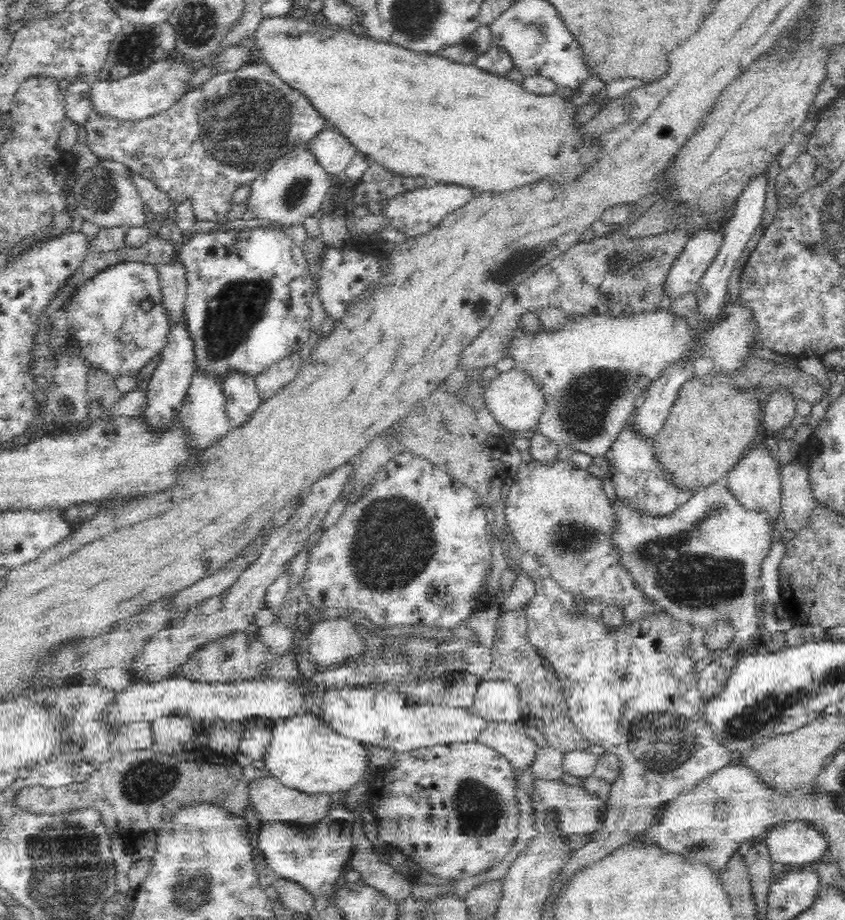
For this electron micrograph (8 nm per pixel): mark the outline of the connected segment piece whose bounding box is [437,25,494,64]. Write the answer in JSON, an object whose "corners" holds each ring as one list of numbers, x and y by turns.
{"corners":[[480,25,469,37,440,50,437,55,453,62,473,64,478,55,484,54,492,47,493,39,489,25]]}

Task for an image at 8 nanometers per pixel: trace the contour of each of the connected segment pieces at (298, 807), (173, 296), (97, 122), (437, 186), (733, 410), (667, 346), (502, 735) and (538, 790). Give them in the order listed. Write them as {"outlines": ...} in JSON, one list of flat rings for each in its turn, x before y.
{"outlines":[[[266,775,260,780,254,780,249,784,249,801,253,810,257,813,257,818,262,820,281,820,294,824,311,825,322,820,328,813,330,797,336,795,305,794,295,789,282,785,280,780,274,776]],[[173,261,167,264,154,265,159,275,160,290,163,295,163,306,168,314,170,326,181,323,185,318,187,298,187,277,185,267]],[[252,62,238,68,238,70,226,70,226,72,217,73,211,79,202,83,198,88,188,91,175,105,168,110,162,110,158,114,142,118,142,120,120,120,117,116,96,115,84,124,86,131,86,144,90,150,102,160,113,160,125,164,133,172,137,172,146,178,149,178,162,192,167,193,172,203,184,203,187,199,191,200,193,212,196,220,213,220,222,222,234,212,232,205,232,194,245,184,255,181,264,171,268,170,272,163,281,156,284,156,288,150,294,146,308,145,311,138,314,138,321,130,330,127,327,118,320,114,319,110,312,104,312,101,299,90,292,88,287,82,284,82,275,70,267,62]],[[429,182,427,186,388,198,388,200,383,202,382,215,390,218,390,226,394,226,398,232,402,232,407,238,418,238,429,234,453,210,467,205,475,197,475,194,475,190,470,187,450,183]],[[704,374,686,382,670,409,662,430,655,436,657,459,680,488,703,488,723,481,750,448,762,424,762,398]],[[659,309,650,314,612,318,592,316,576,322,568,321,557,331,542,329,535,335,526,331,516,333,515,341,507,346,505,356,514,359,513,368,528,370,536,377,536,385,543,392,546,408,535,431,547,436,563,447,588,454,591,457,606,456,618,432,626,426,630,414,635,412,639,399,651,383,664,373,664,366,682,358,692,344,694,323,674,317,669,310]],[[489,719,487,728,477,737,476,742,496,750,516,771,529,768,539,750,533,738,524,732,523,724,495,722]],[[536,779,533,783,532,808,538,832,566,835,592,835,605,821,606,802,591,796,582,786,571,786,559,780]]]}

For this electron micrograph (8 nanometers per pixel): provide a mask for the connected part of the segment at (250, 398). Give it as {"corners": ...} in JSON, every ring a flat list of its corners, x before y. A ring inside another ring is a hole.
{"corners":[[230,374,221,381,226,397,225,407,234,428,245,425,264,401,260,398,255,378,244,374]]}

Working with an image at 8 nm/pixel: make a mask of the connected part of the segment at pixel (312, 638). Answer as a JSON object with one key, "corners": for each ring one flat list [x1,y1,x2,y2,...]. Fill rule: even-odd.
{"corners":[[345,619,325,620,310,626,304,648,316,670,336,667,346,658,367,651,355,625]]}

